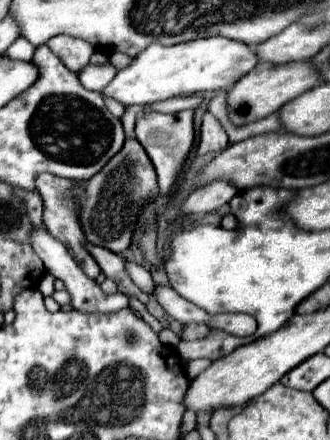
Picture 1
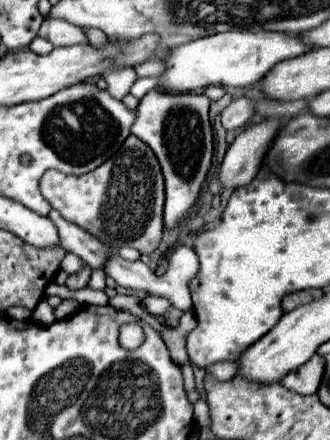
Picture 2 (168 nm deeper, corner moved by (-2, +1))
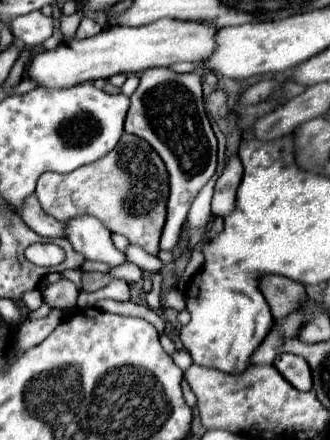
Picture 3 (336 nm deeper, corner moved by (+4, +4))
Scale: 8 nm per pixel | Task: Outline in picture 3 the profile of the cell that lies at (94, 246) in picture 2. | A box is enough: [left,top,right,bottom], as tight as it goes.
[20,196,64,238]

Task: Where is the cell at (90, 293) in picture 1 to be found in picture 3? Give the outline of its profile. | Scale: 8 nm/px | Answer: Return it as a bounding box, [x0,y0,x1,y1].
[162,288,186,310]

